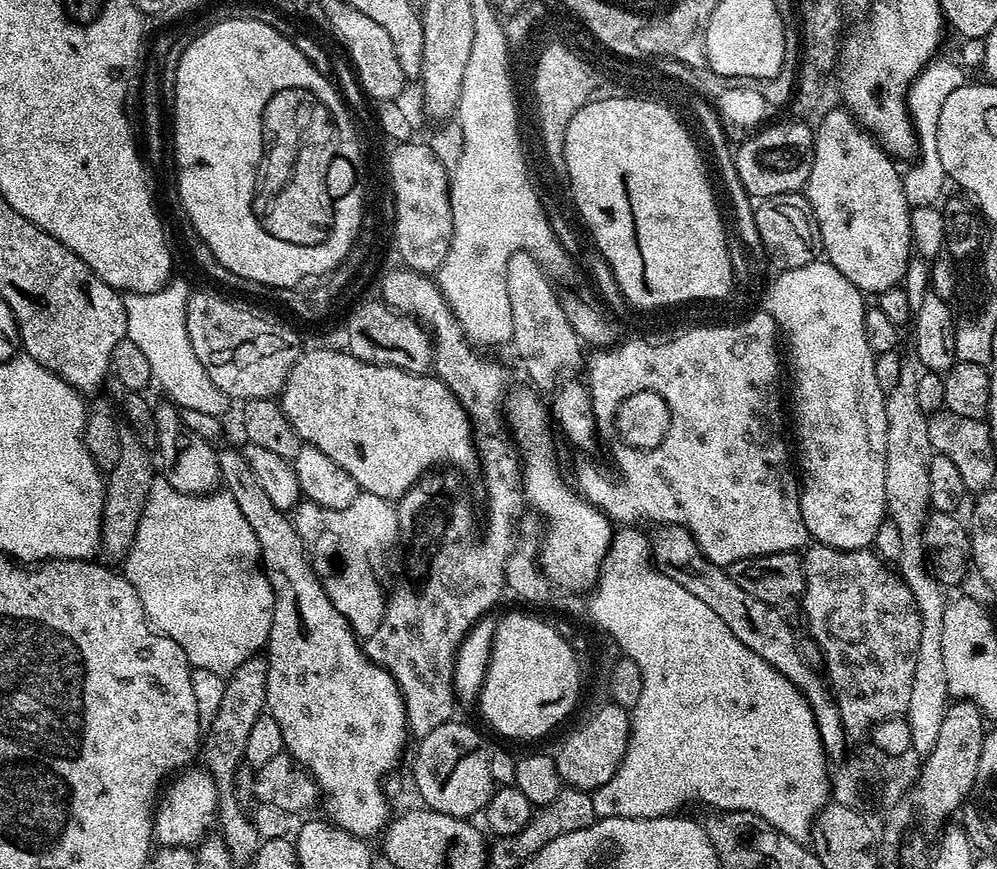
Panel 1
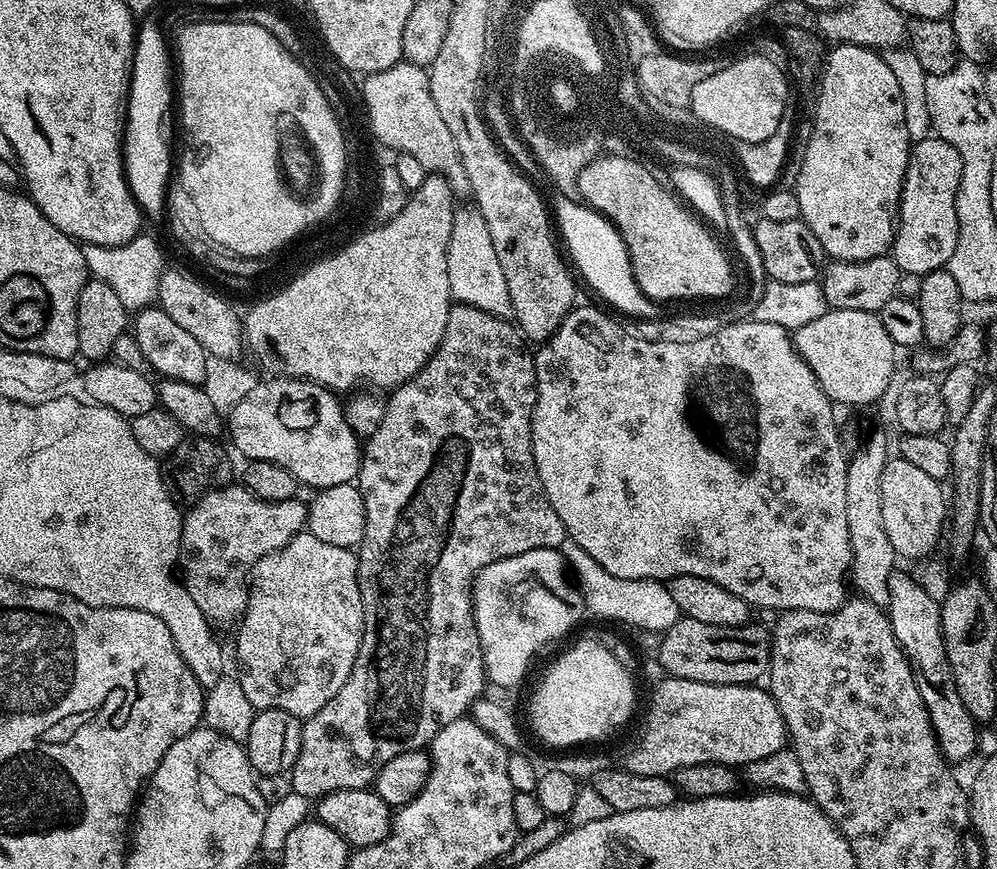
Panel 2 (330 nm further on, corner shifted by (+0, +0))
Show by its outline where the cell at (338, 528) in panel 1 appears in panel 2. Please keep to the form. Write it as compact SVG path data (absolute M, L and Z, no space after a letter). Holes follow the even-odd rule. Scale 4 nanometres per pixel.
M305 530L279 552L266 554L252 568L248 606L238 624L236 656L240 659L240 685L257 710L286 710L286 714L307 718L318 714L346 686L364 637L364 607L356 580L359 565L353 549L322 542L322 538L314 538Z

